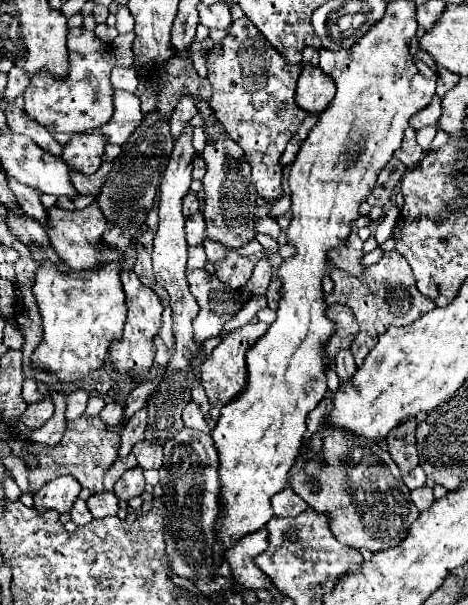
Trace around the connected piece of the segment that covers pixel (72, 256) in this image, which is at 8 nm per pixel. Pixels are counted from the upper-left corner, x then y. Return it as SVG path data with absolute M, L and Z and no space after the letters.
M91 204L91 206L83 208L83 210L75 210L75 212L67 212L67 210L61 210L61 208L53 206L49 210L49 214L51 214L51 230L49 230L51 246L57 250L57 254L63 258L63 262L71 270L77 270L77 272L95 270L101 264L115 262L115 260L123 258L123 254L119 250L113 250L113 248L105 246L105 242L103 242L103 234L111 226L105 220L105 216L101 214L97 204Z

